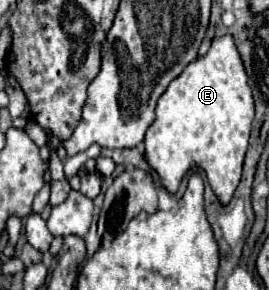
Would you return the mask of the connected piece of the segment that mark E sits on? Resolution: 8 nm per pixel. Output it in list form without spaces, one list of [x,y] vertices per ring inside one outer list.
[[[233,37],[213,39],[207,55],[189,63],[159,97],[155,113],[157,119],[143,143],[145,159],[157,171],[161,185],[175,193],[191,167],[203,169],[219,203],[227,205],[241,181],[253,121],[253,95]]]

